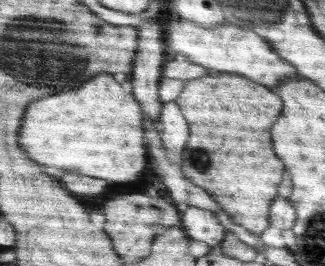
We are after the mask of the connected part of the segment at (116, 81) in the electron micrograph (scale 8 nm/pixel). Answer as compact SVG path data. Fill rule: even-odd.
M101 72L78 88L34 100L26 107L24 118L21 119L21 149L36 164L58 168L58 178L62 178L62 172L74 170L78 174L110 182L141 182L140 176L146 170L142 116L141 107L130 93L124 91L120 85L120 78Z

